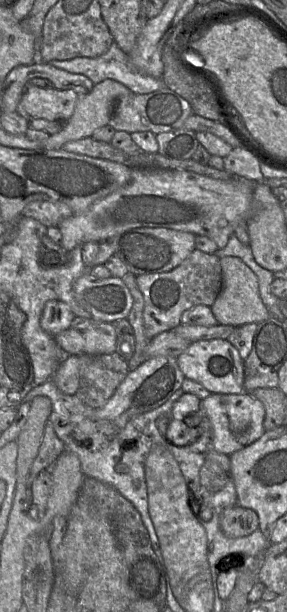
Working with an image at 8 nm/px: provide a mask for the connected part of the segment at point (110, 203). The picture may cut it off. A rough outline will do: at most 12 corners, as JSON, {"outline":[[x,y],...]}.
{"outline":[[132,168],[59,223],[70,252],[129,229],[207,236],[247,221],[256,183]]}

